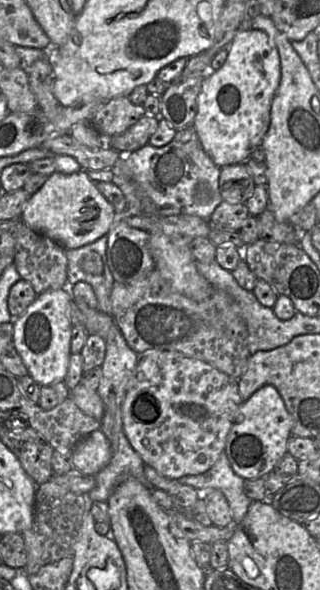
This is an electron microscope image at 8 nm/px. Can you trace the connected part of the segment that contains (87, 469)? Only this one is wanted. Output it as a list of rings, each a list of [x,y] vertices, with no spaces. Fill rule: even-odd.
[[[100,430],[91,432],[72,449],[74,468],[86,475],[95,476],[108,465],[111,457],[110,441]]]

